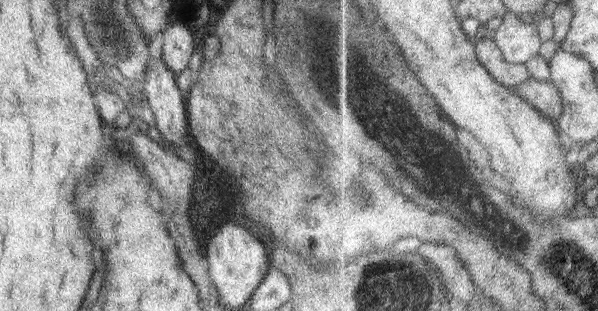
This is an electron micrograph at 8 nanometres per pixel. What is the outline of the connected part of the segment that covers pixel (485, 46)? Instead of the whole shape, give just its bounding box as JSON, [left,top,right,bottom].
[476,37,533,88]

